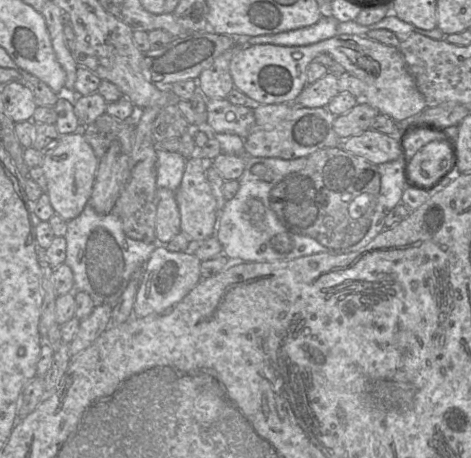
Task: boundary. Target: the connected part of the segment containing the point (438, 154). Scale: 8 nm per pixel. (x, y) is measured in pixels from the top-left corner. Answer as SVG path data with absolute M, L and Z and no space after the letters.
M445 140L431 141L409 161L407 181L412 186L429 188L449 168L450 161L451 153Z

